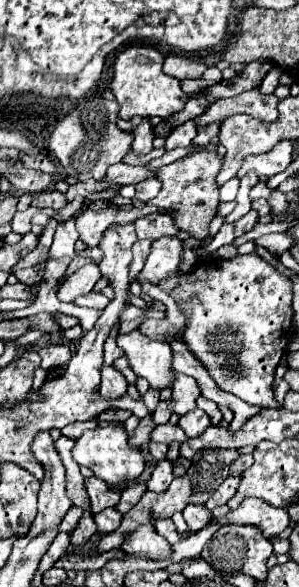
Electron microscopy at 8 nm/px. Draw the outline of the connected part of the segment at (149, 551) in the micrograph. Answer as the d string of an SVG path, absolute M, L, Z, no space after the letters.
M140 526L124 540L122 550L134 556L146 556L146 560L158 560L162 556L170 556L170 544L166 544L166 540L158 536L154 526Z

